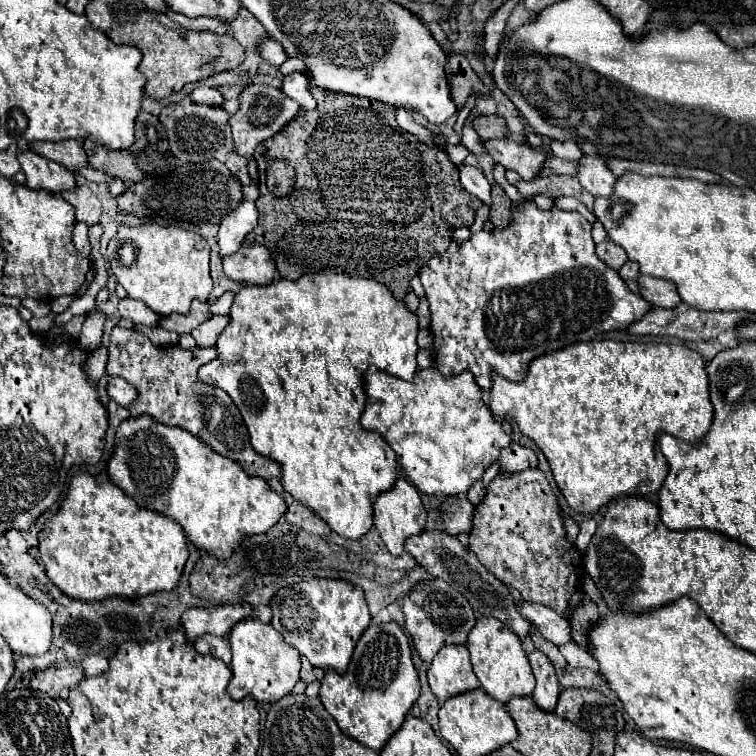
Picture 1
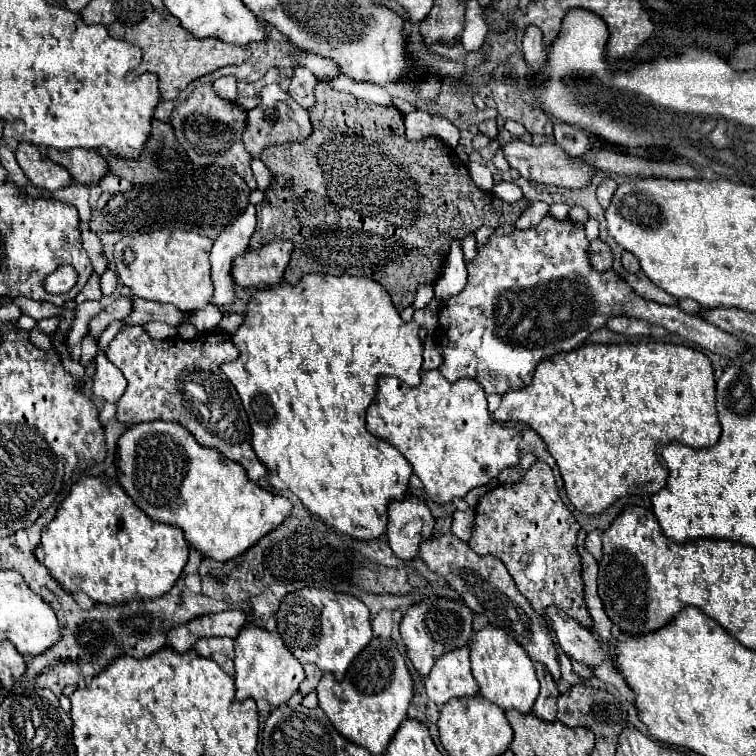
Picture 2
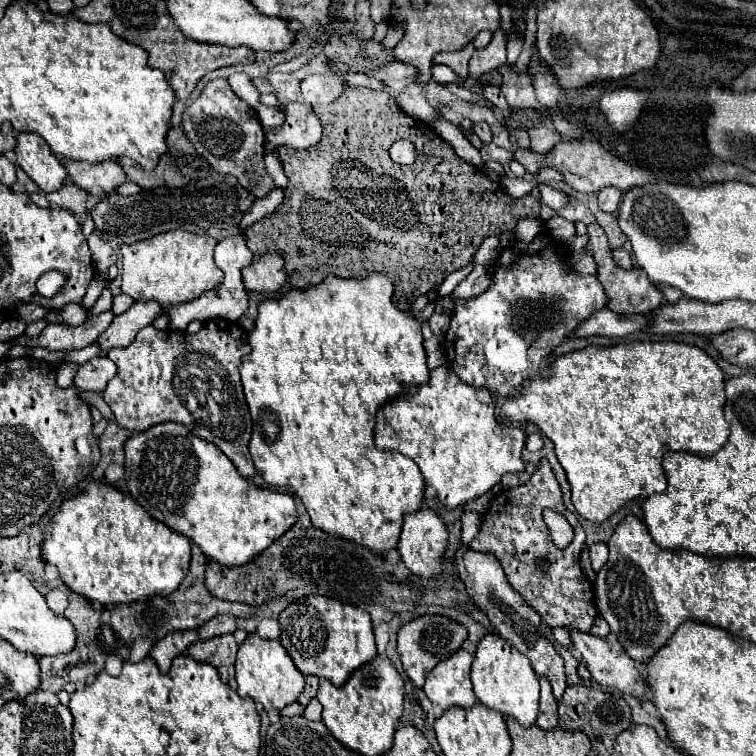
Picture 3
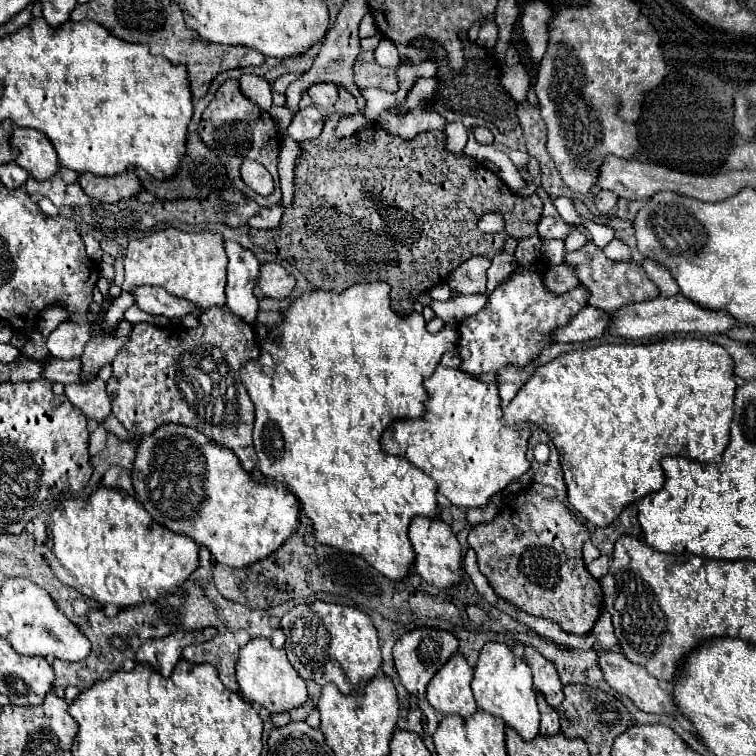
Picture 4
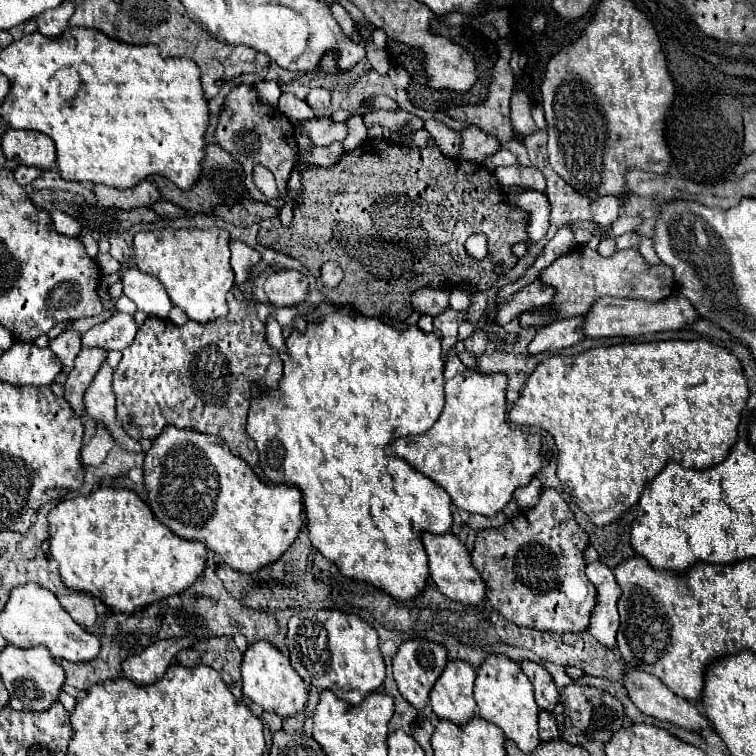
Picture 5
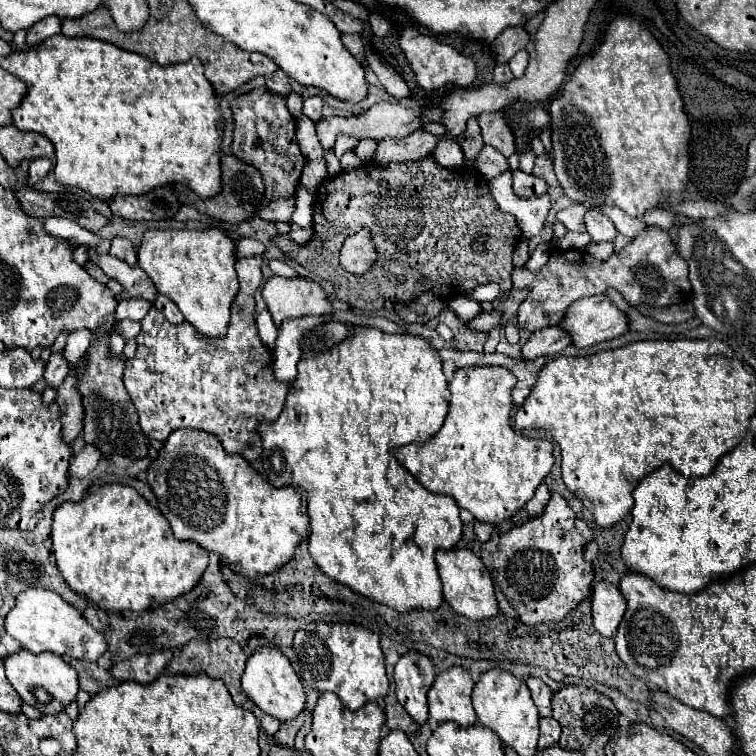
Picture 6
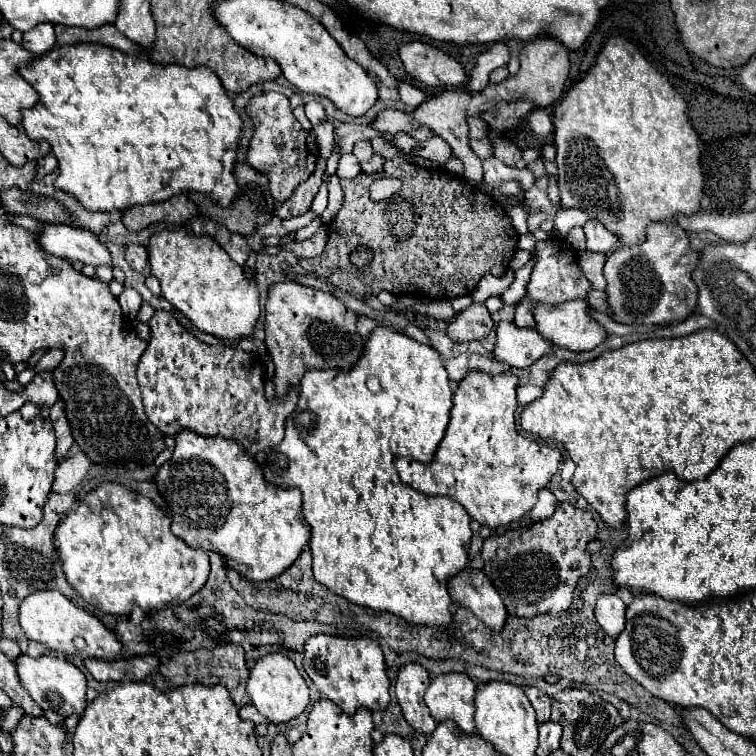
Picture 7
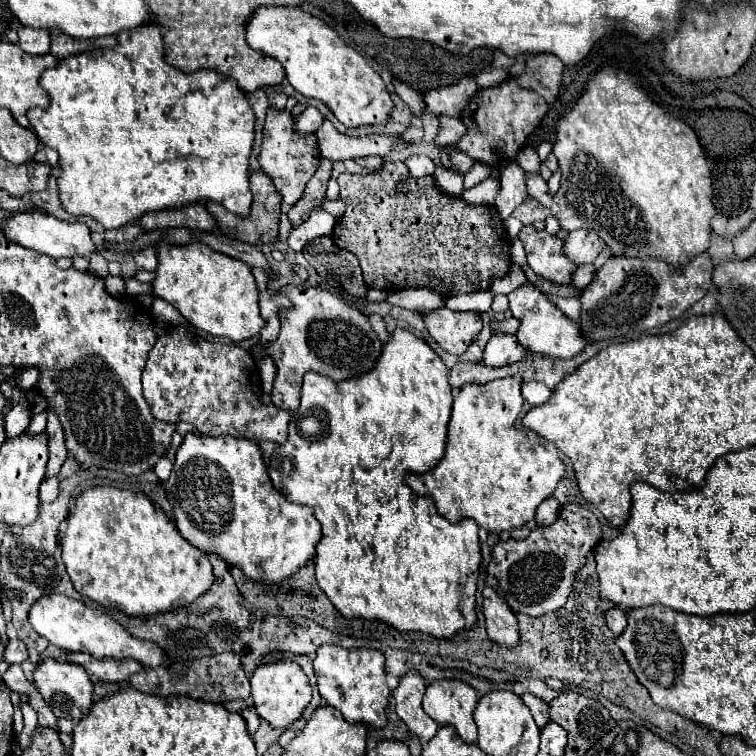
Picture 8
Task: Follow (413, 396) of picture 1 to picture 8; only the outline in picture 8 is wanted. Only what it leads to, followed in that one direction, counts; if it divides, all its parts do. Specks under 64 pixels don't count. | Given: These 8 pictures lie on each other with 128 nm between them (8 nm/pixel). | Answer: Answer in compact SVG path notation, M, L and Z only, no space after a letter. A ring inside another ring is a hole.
M520 376L500 378L486 384L464 384L454 398L444 458L428 474L406 476L414 494L432 496L438 512L450 522L472 518L486 532L504 532L518 528L534 518L538 504L544 498L552 496L558 480L564 476L566 466L560 460L558 450L545 444L544 441L547 440L528 440L528 436L514 426L524 404L524 398L520 396L520 384Z

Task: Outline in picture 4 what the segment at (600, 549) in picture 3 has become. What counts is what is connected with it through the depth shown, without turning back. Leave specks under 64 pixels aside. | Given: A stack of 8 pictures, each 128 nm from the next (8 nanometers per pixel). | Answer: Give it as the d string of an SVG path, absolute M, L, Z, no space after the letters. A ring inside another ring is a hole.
M598 556L598 558L588 566L588 572L590 572L596 580L600 580L600 578L608 572L608 566L610 566L610 558L608 558L608 556Z

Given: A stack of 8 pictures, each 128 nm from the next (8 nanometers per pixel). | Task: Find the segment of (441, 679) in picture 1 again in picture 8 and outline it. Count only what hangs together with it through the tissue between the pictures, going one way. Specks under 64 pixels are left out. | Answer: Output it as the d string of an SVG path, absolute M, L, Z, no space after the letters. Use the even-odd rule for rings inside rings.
M434 680L424 696L426 714L440 726L452 724L464 742L476 740L476 722L472 718L478 702L476 690L460 680Z

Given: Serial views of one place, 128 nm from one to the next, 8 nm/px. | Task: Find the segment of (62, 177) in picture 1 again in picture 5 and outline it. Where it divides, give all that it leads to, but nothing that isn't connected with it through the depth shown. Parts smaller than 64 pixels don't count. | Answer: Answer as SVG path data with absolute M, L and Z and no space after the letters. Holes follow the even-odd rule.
M8 128L2 136L2 150L6 158L20 158L26 166L48 170L56 164L56 148L52 138L36 130L14 130Z

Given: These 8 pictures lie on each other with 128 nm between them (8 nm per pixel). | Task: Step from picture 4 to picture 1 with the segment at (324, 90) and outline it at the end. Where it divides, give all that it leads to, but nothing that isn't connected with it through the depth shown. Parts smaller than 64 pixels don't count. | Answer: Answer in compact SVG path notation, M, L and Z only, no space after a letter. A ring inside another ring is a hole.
M292 72L288 76L284 76L284 82L282 82L282 92L296 100L304 110L314 110L316 108L316 100L312 98L310 90L308 90L308 80L306 76L302 76L300 72Z

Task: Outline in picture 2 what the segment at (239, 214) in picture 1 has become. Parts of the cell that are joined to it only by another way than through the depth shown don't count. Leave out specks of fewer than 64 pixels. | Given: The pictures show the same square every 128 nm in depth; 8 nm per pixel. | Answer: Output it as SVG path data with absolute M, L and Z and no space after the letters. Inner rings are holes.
M248 204L246 212L236 218L234 224L224 228L214 240L210 262L212 262L212 280L214 280L214 298L212 304L230 304L234 300L234 280L230 276L232 260L238 254L244 254L250 242L250 236L256 228L256 208Z

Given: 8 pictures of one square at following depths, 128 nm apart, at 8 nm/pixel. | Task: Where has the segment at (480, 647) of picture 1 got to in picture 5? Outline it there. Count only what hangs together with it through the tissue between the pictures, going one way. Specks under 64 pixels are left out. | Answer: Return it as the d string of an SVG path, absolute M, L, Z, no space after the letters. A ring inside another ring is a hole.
M490 654L482 666L476 670L474 698L478 704L478 716L502 728L504 736L514 740L520 750L532 752L538 740L538 704L534 700L532 684L528 676L524 676L522 668L510 660L508 656Z

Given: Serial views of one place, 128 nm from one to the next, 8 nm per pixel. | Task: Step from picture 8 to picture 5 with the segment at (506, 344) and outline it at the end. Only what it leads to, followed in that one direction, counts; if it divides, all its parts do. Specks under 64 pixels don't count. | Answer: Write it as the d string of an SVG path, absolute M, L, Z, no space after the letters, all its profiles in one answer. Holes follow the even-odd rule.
M582 316L546 324L544 328L538 330L534 340L530 342L530 346L528 346L530 354L538 354L538 352L546 352L546 350L554 352L554 350L562 350L562 348L582 342L586 338L582 332L582 324L584 324Z

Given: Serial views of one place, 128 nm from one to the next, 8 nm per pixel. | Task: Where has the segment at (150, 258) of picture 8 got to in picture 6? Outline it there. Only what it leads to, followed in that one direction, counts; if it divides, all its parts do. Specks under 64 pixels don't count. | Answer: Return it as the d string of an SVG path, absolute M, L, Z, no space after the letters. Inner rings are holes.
M116 236L116 238L112 238L110 254L124 260L130 266L137 263L137 247L132 246L132 242L124 237Z

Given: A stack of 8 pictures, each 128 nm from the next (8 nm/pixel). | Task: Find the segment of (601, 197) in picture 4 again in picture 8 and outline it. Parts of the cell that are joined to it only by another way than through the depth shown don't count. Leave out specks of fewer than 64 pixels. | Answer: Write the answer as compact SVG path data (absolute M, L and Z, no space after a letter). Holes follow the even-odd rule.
M580 228L568 234L568 238L564 240L564 254L576 264L592 264L596 260L596 256L604 250L604 242L600 240L600 236L592 230Z

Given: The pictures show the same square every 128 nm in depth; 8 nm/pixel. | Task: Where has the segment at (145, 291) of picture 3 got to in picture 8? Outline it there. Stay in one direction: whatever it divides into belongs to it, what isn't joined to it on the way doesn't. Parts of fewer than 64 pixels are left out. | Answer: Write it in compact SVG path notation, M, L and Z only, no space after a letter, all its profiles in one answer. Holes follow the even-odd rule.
M202 242L186 244L186 246L170 246L160 244L158 246L158 268L156 268L156 280L152 282L154 294L170 302L194 328L200 332L212 334L212 336L224 336L234 342L256 338L264 326L264 320L260 316L258 308L258 288L256 280L248 268L248 264L240 260L232 260L232 256L224 256L212 248L208 248Z

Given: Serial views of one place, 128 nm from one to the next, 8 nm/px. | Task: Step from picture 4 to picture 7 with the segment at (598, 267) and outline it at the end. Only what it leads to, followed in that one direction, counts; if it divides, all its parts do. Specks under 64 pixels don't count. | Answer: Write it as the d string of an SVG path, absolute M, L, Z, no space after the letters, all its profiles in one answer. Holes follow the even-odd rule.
M652 222L644 244L622 246L604 264L608 302L622 324L672 324L686 320L698 302L698 288L692 280L698 252L690 246L686 232L674 222ZM554 238L554 240L548 240L548 242L538 242L536 250L538 250L538 260L536 260L536 266L532 270L524 302L516 306L514 324L520 326L520 328L534 328L532 308L536 304L560 304L560 302L574 300L574 298L584 298L584 294L590 294L590 290L592 290L590 280L584 276L580 264L578 264L576 252L570 250L566 240Z

